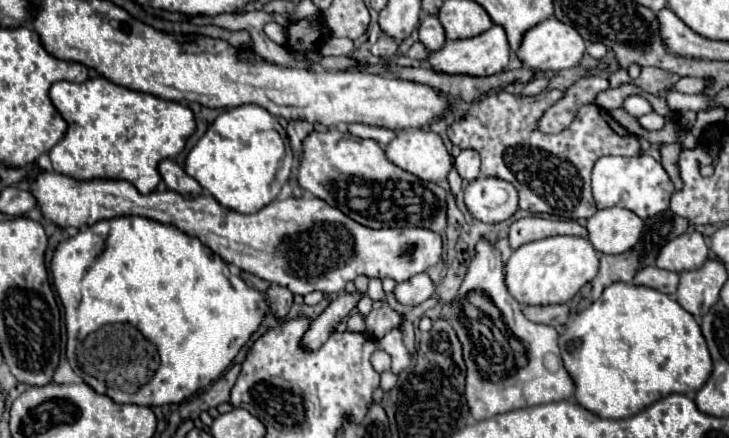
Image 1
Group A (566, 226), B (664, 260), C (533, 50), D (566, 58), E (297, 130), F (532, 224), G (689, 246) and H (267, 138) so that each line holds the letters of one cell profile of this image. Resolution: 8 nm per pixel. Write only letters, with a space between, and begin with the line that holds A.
A F
B G
C D
E
H

